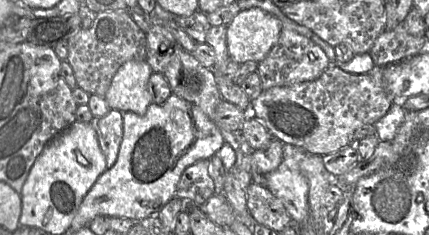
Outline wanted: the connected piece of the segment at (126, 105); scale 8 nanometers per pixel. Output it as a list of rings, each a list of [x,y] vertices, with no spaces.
[[[146,60],[124,63],[114,75],[104,95],[110,109],[144,115],[152,103],[148,81],[152,73]]]

